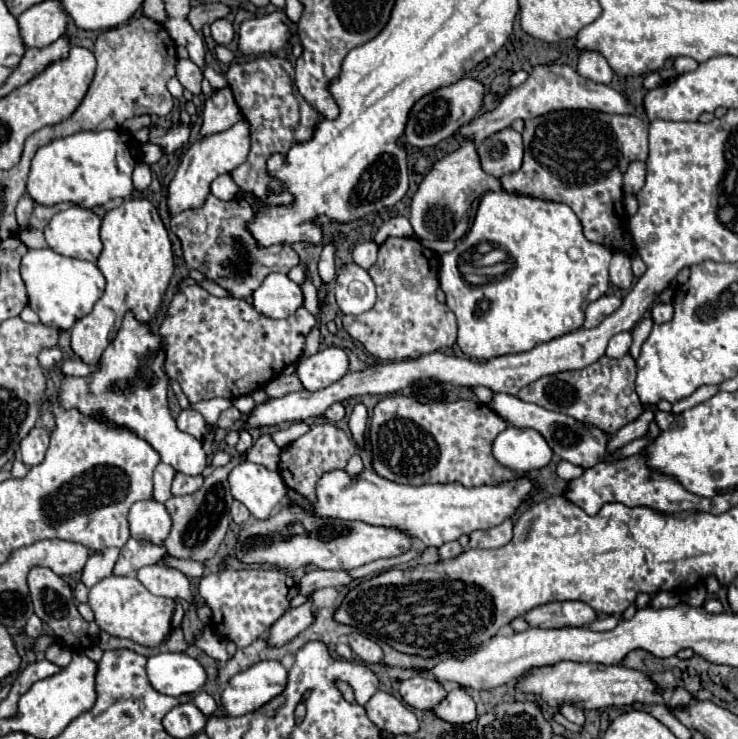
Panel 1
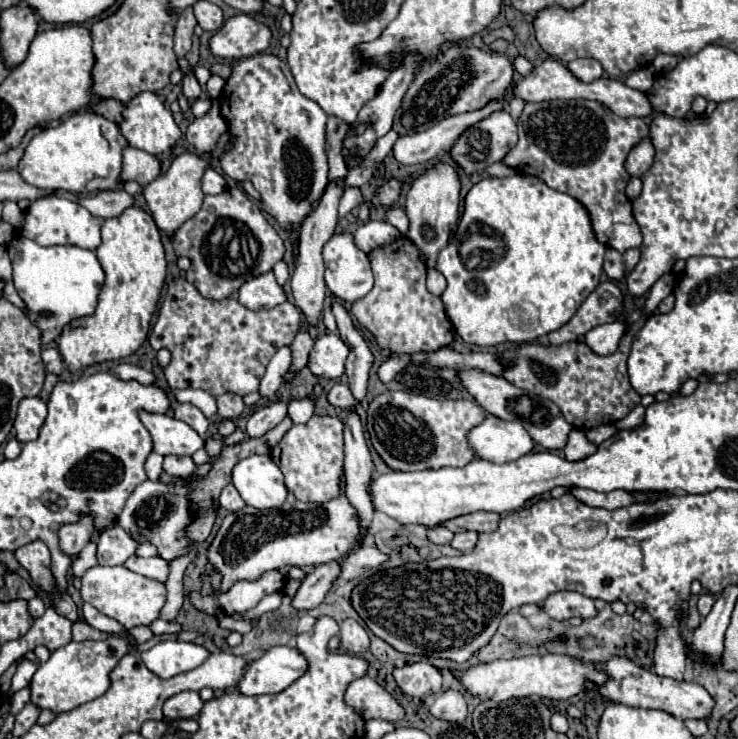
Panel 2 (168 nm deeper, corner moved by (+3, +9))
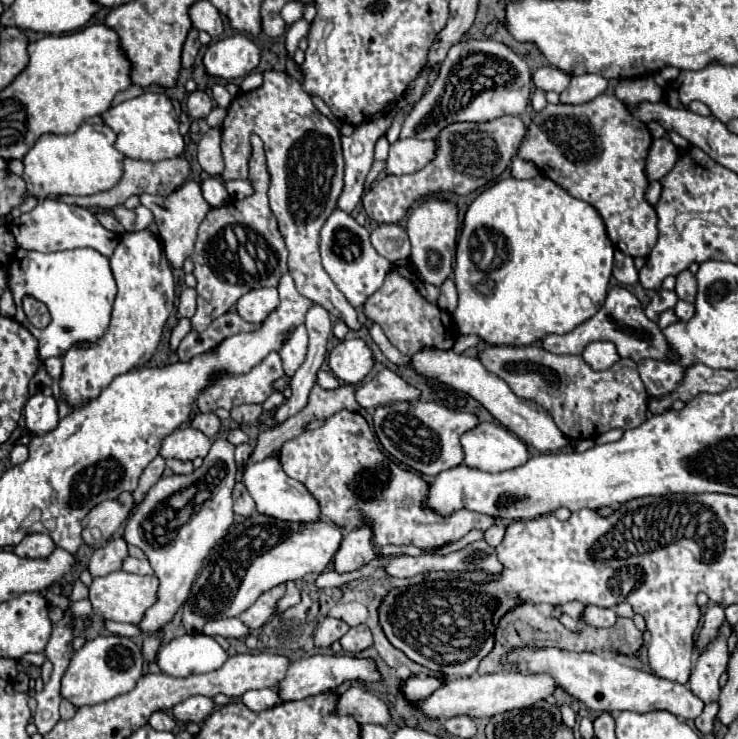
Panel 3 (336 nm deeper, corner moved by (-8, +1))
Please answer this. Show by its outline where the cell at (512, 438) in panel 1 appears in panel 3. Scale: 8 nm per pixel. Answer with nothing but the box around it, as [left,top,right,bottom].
[461,422,529,472]

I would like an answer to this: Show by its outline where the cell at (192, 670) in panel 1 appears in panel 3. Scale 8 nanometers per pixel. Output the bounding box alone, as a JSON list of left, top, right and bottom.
[157,634,227,678]

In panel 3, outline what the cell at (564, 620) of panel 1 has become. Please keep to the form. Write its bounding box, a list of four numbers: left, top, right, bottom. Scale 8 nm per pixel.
[585,606,617,628]

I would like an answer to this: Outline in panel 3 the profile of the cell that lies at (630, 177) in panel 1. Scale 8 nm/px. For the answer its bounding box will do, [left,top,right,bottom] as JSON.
[645,138,679,180]

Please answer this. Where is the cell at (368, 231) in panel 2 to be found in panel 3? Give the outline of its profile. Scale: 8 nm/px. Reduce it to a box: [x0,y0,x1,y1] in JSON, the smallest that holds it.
[371,224,411,262]

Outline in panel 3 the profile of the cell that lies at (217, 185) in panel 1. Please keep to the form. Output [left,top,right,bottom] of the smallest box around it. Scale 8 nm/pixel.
[201,176,229,208]

